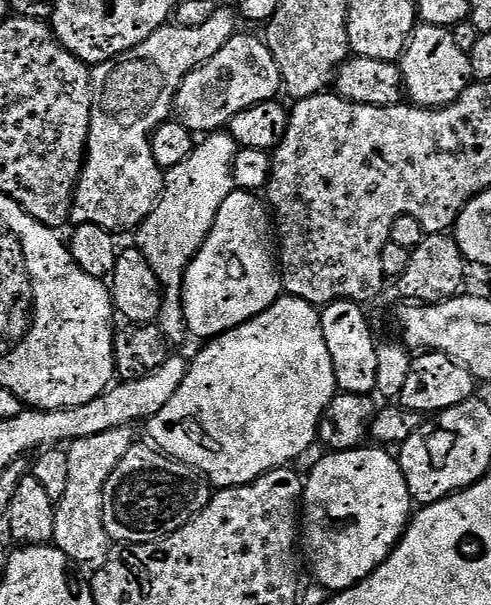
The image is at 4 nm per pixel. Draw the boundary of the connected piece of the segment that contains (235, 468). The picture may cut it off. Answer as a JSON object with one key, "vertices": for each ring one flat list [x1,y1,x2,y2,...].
{"vertices":[[279,297,270,308,257,315,255,319,249,319,247,323,242,323,231,331,225,331,218,338,209,340,203,347,206,348,195,357,194,363,192,359,189,364,184,377,184,385,180,385,180,389,176,389,176,393,172,393,172,401,168,401,168,405,164,405,164,409,160,409,160,413,156,413,148,420,148,427,150,427,149,442,157,447,162,454,168,455,172,459,178,459,181,463,186,463,190,467,195,467,218,489,239,487,245,483,251,483,253,479,268,473,272,469,293,464,294,459,299,457,308,445,312,445,317,440,318,426,322,420,322,414,328,409,332,397,336,394,332,357,328,353,328,345,324,345,324,329,322,328,319,308,303,299]]}

